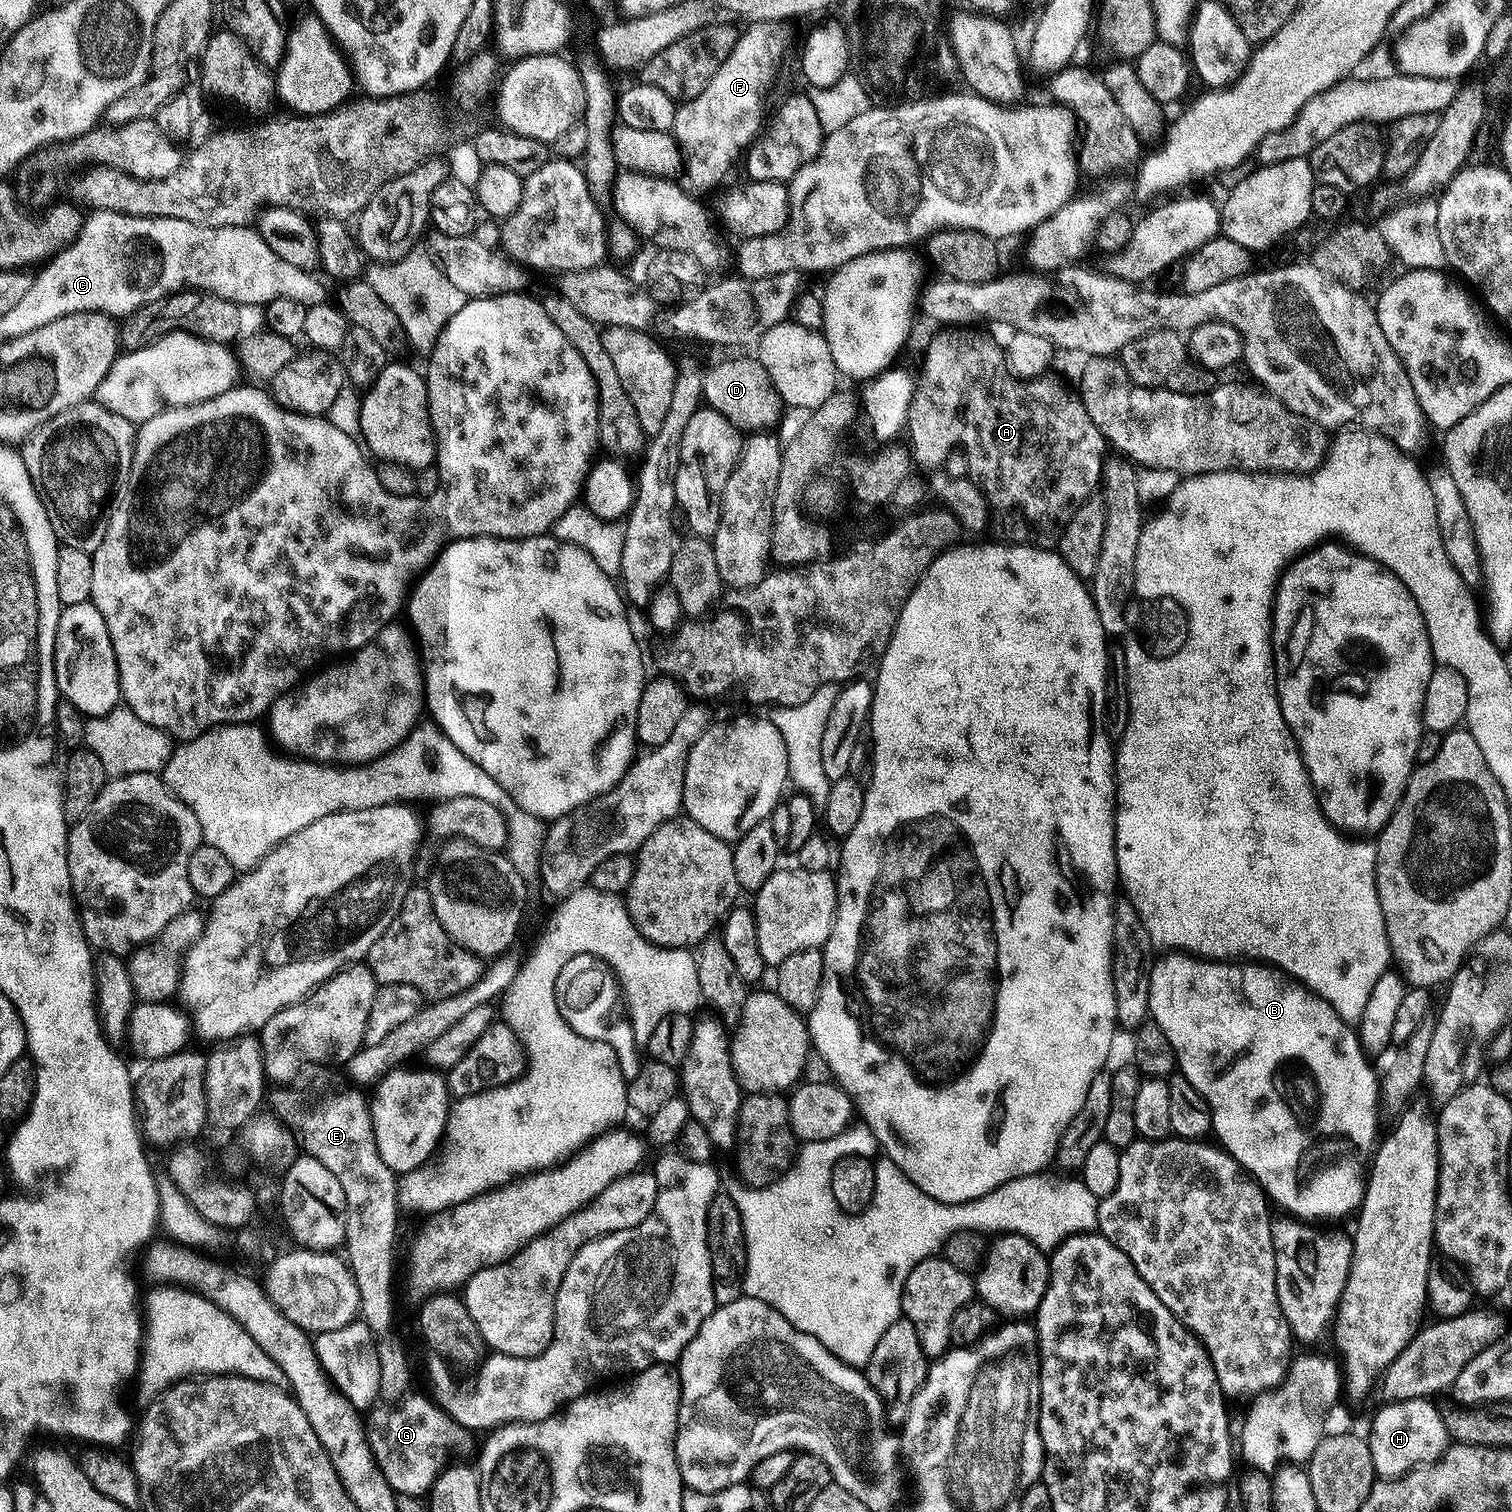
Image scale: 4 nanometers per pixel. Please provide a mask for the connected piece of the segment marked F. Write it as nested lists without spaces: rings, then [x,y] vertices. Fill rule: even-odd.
[[[749,23],[741,31],[734,50],[730,50],[730,58],[708,80],[706,90],[676,109],[672,132],[690,156],[692,151],[693,160],[691,156],[687,161],[686,172],[688,168],[688,180],[696,188],[714,187],[731,170],[740,148],[746,147],[759,132],[761,135],[764,95],[771,90],[788,48],[786,37],[768,36],[768,30],[767,23]]]

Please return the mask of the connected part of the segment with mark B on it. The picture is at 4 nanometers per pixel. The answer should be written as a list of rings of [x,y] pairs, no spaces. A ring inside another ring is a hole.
[[[1172,950],[1160,961],[1157,959],[1150,968],[1150,1018],[1162,1028],[1167,1041],[1176,1055],[1176,1065],[1179,1075],[1184,1076],[1208,1099],[1212,1108],[1212,1132],[1215,1139],[1223,1146],[1229,1156],[1243,1166],[1245,1172],[1264,1190],[1273,1205],[1281,1204],[1284,1212],[1299,1218],[1304,1222],[1319,1221],[1319,1216],[1344,1216],[1347,1212],[1355,1213],[1364,1202],[1366,1187],[1362,1177],[1366,1165],[1374,1152],[1376,1140],[1376,1112],[1378,1113],[1378,1072],[1368,1065],[1369,1057],[1360,1047],[1360,1037],[1354,1031],[1353,1025],[1346,1023],[1329,1004],[1299,980],[1295,980],[1286,972],[1267,962],[1225,962],[1209,960],[1196,954],[1185,954],[1180,950]],[[1316,1136],[1336,1136],[1328,1140],[1317,1152],[1312,1152],[1312,1143]],[[1336,1160],[1336,1188],[1304,1188],[1308,1184],[1308,1172],[1319,1164],[1332,1164]]]

